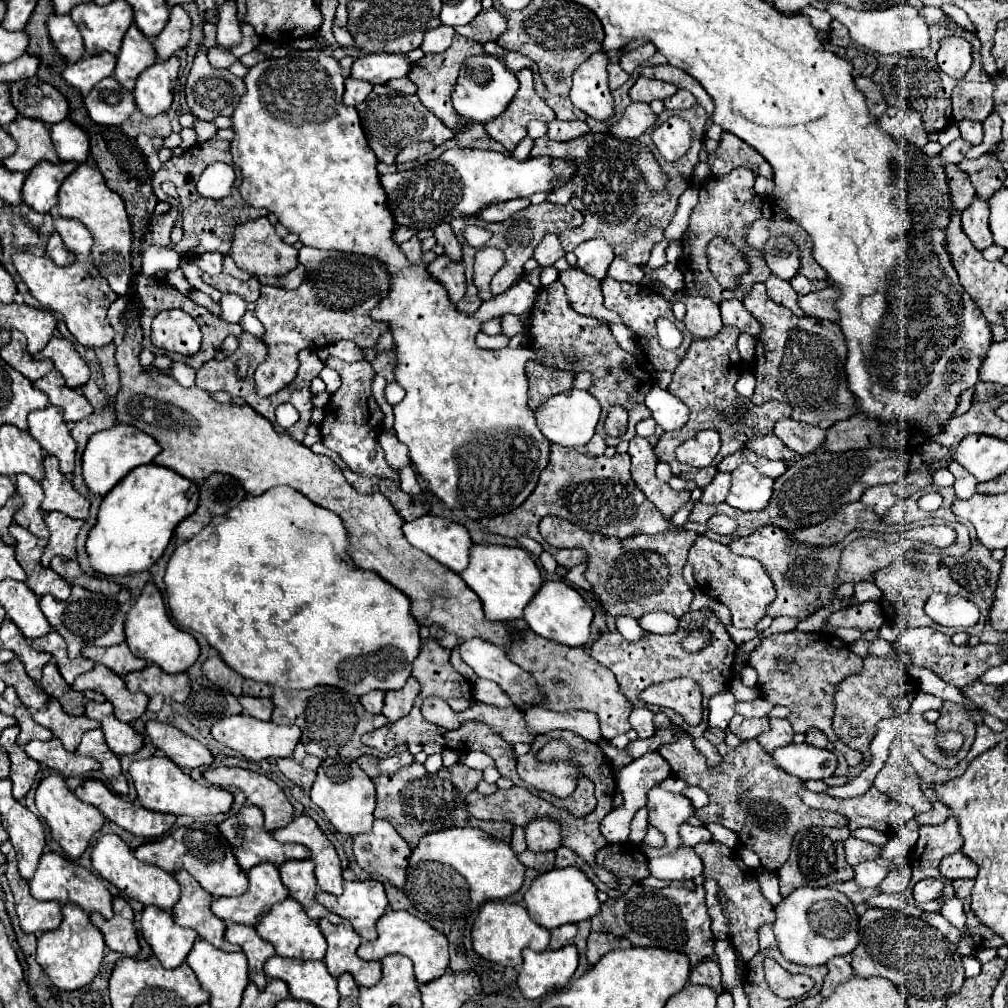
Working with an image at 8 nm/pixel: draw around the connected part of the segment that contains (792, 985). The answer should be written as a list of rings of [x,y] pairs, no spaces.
[[[775,960],[765,962],[765,980],[779,998],[801,998],[813,988],[813,980],[805,974],[789,974]]]

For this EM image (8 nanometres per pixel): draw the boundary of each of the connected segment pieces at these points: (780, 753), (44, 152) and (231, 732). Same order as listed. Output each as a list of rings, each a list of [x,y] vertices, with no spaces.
[[[789,744],[775,750],[773,760],[789,774],[797,776],[801,782],[831,778],[837,770],[837,756],[825,748],[815,748],[811,744]]]
[[[17,116],[9,124],[7,132],[17,142],[17,152],[13,156],[9,156],[7,160],[3,160],[5,168],[27,174],[41,160],[47,160],[53,164],[61,162],[55,148],[53,148],[49,128],[43,122],[39,122],[35,118]]]
[[[237,714],[237,716],[229,716],[229,718],[223,718],[219,720],[213,728],[211,728],[211,734],[217,742],[229,746],[231,750],[243,754],[245,758],[249,760],[263,760],[263,758],[289,758],[295,750],[295,744],[299,742],[299,728],[295,726],[279,726],[279,724],[273,724],[273,722],[261,722],[261,720],[255,720],[253,716],[245,716],[245,714]]]

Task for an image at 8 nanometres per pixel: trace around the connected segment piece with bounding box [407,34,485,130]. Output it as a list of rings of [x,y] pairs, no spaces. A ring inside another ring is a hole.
[[[455,34],[453,44],[451,44],[445,52],[441,52],[441,54],[425,54],[421,60],[417,60],[417,62],[411,66],[411,70],[409,70],[409,74],[407,74],[407,76],[417,84],[417,96],[419,96],[419,100],[421,100],[421,104],[423,104],[429,112],[433,112],[433,114],[435,114],[447,128],[451,128],[451,130],[463,130],[463,128],[467,126],[467,120],[459,120],[459,116],[455,116],[455,108],[453,108],[453,104],[451,104],[451,90],[453,90],[453,86],[455,86],[457,72],[459,72],[463,60],[465,60],[467,56],[475,56],[475,54],[483,54],[483,52],[485,52],[485,50],[483,50],[483,46],[481,46],[479,42],[473,42],[473,40],[465,38],[465,36]]]

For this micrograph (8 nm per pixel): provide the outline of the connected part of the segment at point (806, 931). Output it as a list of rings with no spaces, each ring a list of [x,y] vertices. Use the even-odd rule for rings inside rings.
[[[797,888],[791,896],[783,898],[775,906],[775,914],[777,914],[777,920],[773,924],[773,932],[777,938],[779,950],[787,960],[791,960],[795,964],[821,966],[835,956],[849,954],[857,946],[857,924],[859,924],[857,908],[855,908],[855,904],[851,904],[851,900],[847,900],[847,896],[843,896],[837,890],[831,890],[831,888]]]

